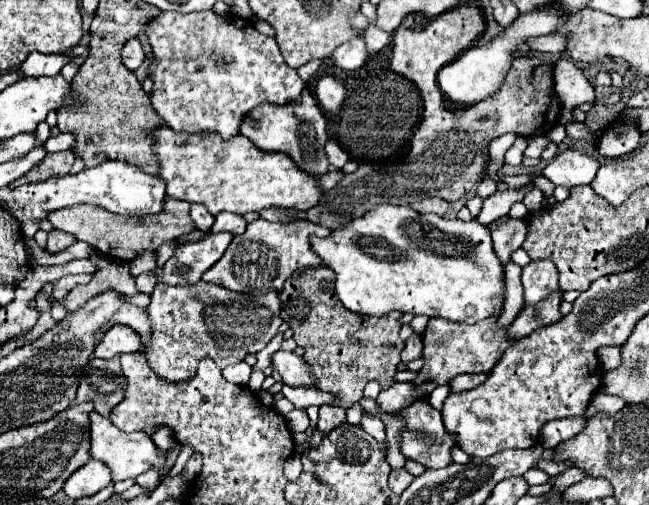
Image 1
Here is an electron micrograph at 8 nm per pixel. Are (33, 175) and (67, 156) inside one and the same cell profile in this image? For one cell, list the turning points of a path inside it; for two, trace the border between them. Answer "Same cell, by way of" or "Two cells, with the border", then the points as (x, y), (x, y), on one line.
Same cell, by way of (48, 164)

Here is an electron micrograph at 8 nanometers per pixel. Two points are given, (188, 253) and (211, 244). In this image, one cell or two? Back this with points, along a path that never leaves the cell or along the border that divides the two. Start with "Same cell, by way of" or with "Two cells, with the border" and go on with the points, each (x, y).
Same cell, by way of (198, 247)

